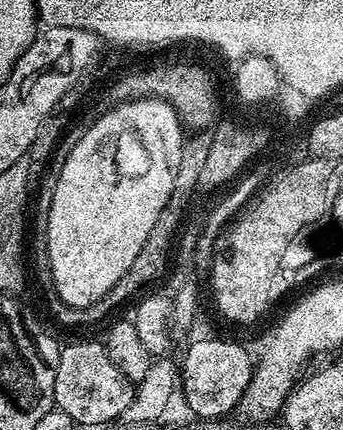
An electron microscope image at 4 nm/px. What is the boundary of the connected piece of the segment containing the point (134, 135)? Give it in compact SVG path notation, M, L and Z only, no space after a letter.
M134 99L112 107L111 111L97 116L92 127L68 153L59 171L48 213L48 261L52 280L60 300L73 308L100 301L100 297L128 273L128 265L132 265L136 253L144 249L152 225L156 225L160 213L170 206L170 194L184 154L184 124L172 104L162 99Z

